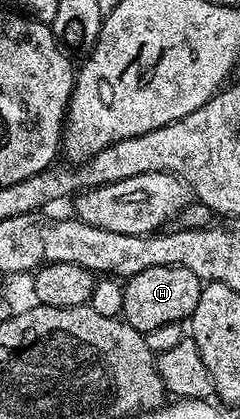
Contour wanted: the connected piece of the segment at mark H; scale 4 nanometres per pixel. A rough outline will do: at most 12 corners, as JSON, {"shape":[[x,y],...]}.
{"shape":[[186,268],[128,277],[120,315],[150,334],[188,321],[203,282]]}

